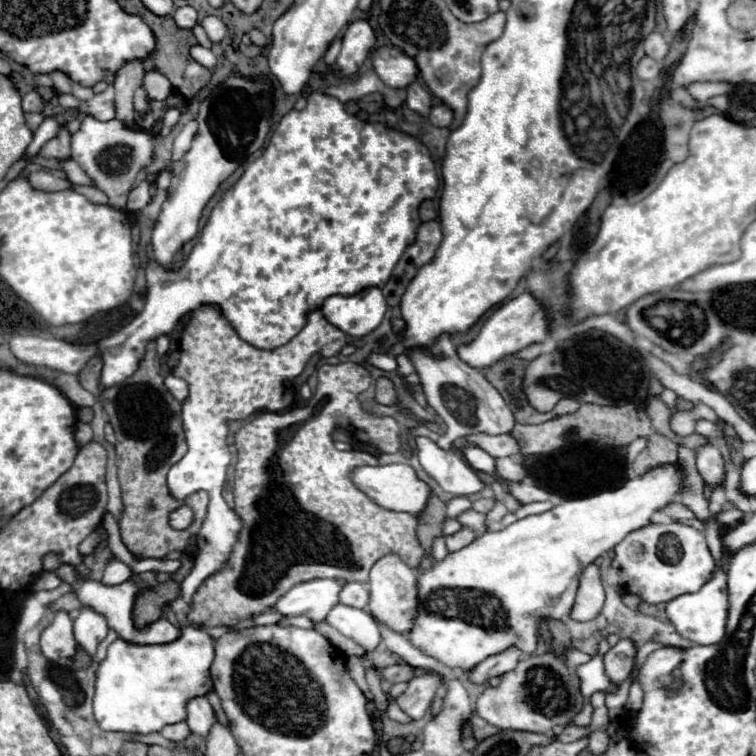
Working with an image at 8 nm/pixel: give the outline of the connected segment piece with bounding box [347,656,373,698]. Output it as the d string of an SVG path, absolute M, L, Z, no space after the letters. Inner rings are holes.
M349 656L347 658L347 670L349 670L351 678L355 680L355 684L365 692L365 696L367 698L373 698L371 692L369 692L369 688L367 688L367 682L365 682L365 668L363 668L359 656Z

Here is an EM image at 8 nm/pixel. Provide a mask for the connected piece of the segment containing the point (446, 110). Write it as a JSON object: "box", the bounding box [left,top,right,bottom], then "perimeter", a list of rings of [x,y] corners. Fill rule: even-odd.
{"box":[429,104,453,128],"perimeter":[[[445,104],[441,106],[433,106],[431,114],[429,114],[429,122],[433,126],[439,126],[439,128],[449,128],[453,124],[453,110]]]}

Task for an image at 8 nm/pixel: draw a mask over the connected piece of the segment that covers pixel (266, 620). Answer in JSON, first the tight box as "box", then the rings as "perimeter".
{"box":[253,612,285,626],"perimeter":[[[263,612],[263,614],[259,614],[259,616],[255,616],[253,620],[255,620],[255,624],[259,624],[259,626],[269,626],[269,624],[277,624],[277,622],[281,622],[285,616],[281,616],[279,612]]]}

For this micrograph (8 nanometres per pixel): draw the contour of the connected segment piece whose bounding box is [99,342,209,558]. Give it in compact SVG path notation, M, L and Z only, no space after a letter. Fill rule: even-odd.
M155 342L147 346L147 354L141 360L139 370L129 380L103 390L99 400L117 438L117 468L125 504L121 518L121 538L125 546L137 558L165 558L173 550L191 552L189 536L197 534L201 528L209 494L195 492L193 498L185 502L195 512L195 520L189 528L175 530L169 526L169 516L179 508L179 500L171 496L165 484L165 476L169 468L185 456L187 442L181 426L181 402L173 400L173 394L163 384L163 376L155 368ZM147 504L155 504L155 510L149 510Z

